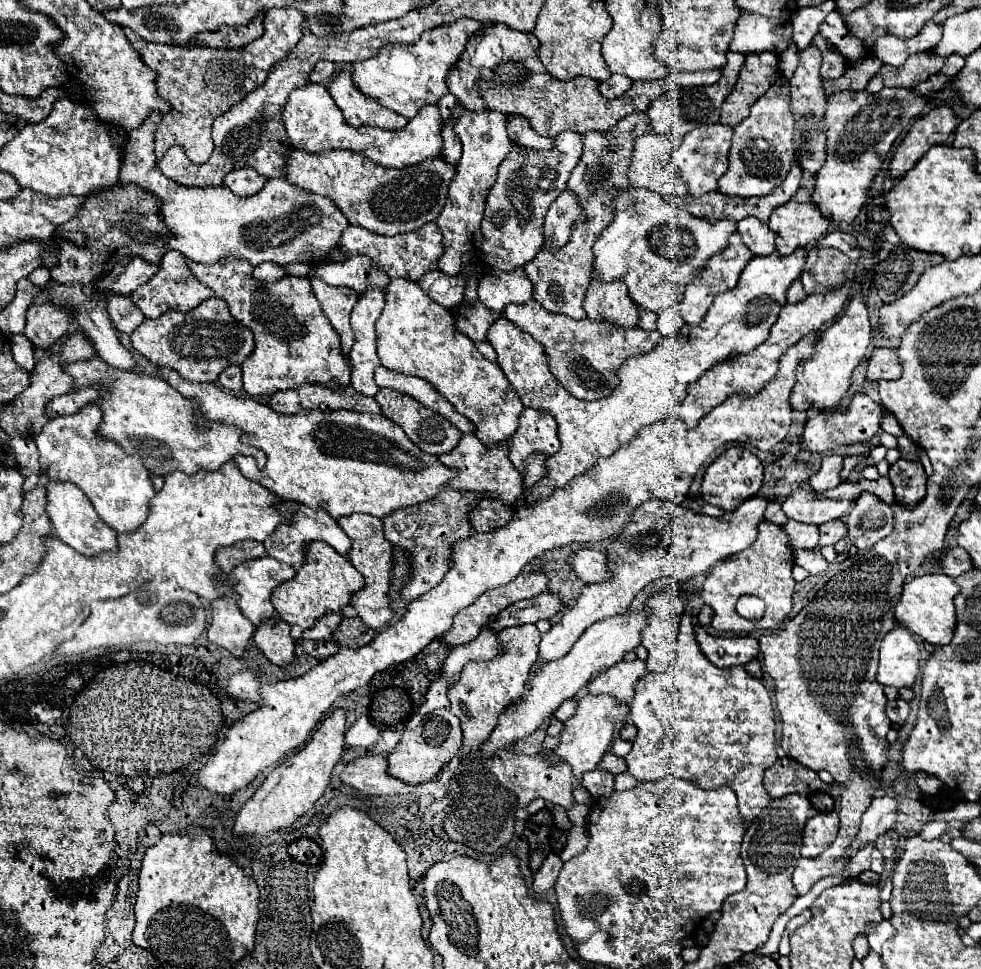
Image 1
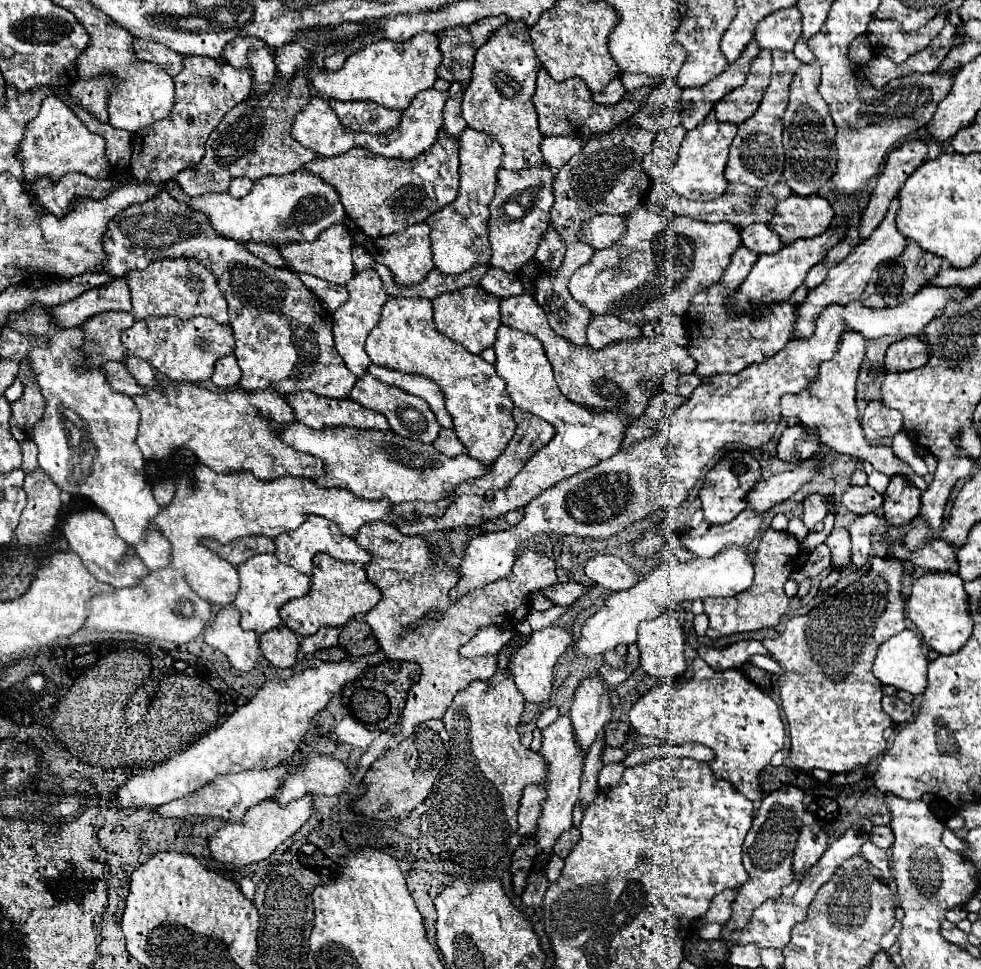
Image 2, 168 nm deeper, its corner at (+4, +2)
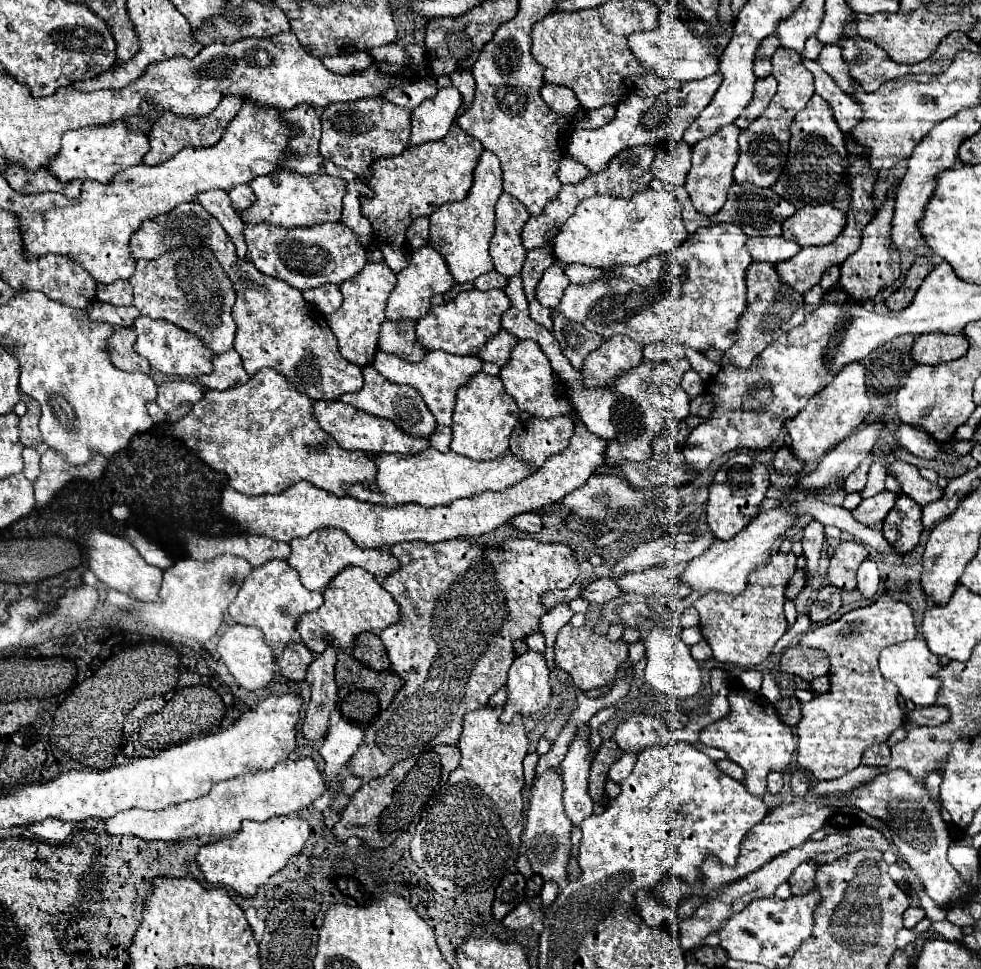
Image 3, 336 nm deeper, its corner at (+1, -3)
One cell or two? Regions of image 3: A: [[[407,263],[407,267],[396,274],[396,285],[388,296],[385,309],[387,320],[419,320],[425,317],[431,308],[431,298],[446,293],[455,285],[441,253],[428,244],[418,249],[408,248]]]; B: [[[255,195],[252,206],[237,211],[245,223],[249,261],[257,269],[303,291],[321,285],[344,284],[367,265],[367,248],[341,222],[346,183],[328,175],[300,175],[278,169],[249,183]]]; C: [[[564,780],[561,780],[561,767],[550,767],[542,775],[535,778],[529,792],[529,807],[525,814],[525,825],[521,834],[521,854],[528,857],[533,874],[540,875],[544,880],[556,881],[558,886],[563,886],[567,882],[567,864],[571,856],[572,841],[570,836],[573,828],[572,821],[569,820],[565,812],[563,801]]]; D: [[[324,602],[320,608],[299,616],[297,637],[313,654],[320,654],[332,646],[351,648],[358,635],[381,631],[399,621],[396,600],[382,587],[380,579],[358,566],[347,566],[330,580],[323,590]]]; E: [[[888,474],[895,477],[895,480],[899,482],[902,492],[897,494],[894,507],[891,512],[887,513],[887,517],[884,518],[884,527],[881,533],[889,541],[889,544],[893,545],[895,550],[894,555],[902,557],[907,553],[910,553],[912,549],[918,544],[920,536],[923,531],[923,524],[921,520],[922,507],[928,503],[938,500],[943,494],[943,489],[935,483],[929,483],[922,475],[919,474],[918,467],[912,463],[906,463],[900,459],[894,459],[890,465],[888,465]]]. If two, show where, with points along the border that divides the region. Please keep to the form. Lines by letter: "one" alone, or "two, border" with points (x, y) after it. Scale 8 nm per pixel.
A: one
B: two, border (340, 222), (328, 221), (296, 228), (285, 228), (271, 223), (245, 225)
C: one
D: one
E: two, border (902, 492), (907, 494), (921, 507)

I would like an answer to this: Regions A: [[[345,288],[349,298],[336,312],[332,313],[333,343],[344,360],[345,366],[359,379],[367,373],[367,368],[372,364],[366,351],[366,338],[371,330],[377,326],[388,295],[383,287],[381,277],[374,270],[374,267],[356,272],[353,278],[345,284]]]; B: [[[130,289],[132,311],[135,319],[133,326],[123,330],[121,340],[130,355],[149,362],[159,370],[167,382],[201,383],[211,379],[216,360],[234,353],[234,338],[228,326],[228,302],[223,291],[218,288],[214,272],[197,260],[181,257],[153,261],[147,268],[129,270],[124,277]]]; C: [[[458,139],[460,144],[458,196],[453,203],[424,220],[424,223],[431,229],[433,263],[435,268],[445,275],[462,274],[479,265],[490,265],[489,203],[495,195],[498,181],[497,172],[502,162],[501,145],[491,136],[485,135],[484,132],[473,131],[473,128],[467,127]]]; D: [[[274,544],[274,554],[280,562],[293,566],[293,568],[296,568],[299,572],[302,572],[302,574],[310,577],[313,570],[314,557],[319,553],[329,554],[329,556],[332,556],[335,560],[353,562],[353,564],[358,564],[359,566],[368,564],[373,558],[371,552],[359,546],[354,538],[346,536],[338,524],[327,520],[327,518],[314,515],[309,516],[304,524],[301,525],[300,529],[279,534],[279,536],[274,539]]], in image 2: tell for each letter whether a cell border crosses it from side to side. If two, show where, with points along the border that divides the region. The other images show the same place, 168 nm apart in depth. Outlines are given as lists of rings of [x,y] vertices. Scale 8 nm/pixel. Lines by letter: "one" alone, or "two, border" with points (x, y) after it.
A: one
B: two, border (135, 319), (141, 319), (148, 315), (182, 318), (206, 316), (227, 325)
C: one
D: one

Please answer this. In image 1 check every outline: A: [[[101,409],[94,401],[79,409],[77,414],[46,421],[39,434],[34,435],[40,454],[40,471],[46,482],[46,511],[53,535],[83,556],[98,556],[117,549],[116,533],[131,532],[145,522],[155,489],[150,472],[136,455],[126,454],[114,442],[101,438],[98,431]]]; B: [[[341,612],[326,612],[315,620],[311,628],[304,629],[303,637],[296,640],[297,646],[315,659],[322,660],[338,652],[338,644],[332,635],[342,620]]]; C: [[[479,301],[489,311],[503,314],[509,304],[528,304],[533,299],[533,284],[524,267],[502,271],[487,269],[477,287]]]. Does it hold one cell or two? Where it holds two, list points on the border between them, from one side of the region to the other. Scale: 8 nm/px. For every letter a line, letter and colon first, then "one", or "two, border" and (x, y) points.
A: two, border (46, 480), (49, 478), (72, 481), (89, 499), (96, 513), (116, 532)
B: two, border (302, 638), (317, 639), (331, 639)
C: one

